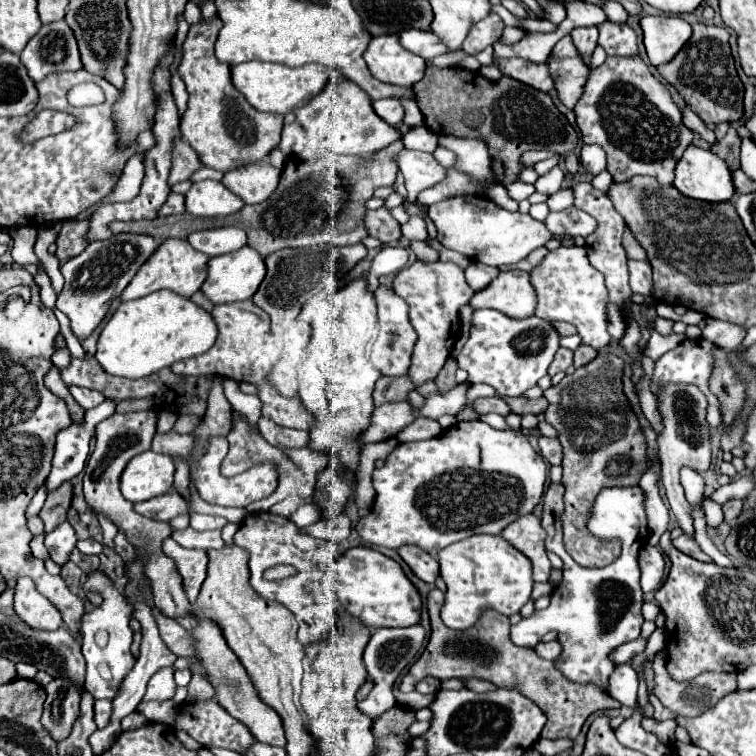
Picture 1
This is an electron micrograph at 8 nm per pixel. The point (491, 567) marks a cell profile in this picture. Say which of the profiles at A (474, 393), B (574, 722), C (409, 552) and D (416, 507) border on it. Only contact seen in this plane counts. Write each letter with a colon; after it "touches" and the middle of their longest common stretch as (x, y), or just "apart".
A: apart
B: touches (471, 626)
C: touches (438, 564)
D: touches (465, 538)

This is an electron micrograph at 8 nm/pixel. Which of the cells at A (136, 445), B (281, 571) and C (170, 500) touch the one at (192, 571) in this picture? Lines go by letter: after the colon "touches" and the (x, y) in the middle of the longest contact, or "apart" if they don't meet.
A: touches (176, 570)
B: apart
C: apart

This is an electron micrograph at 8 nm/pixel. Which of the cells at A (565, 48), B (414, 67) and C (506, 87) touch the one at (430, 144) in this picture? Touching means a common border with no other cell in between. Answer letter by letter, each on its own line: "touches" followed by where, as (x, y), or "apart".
A: apart
B: apart
C: touches (430, 129)

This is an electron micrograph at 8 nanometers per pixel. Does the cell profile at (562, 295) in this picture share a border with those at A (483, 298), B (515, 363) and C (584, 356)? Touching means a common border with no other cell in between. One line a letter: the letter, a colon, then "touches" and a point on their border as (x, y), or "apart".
A: touches (535, 292)
B: touches (542, 317)
C: touches (591, 347)

